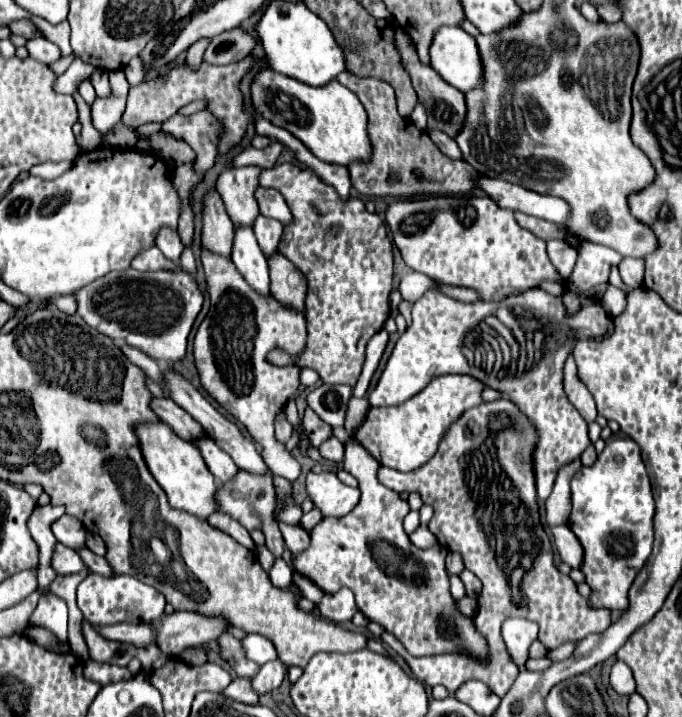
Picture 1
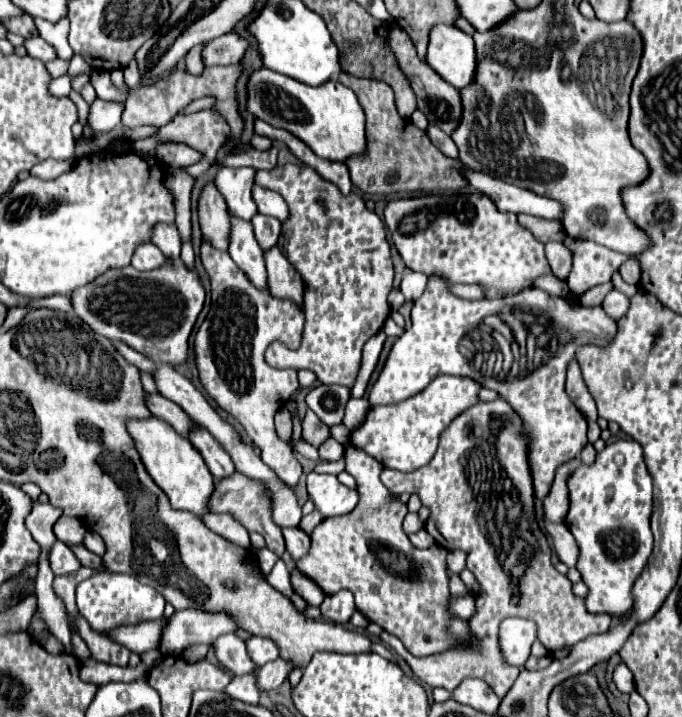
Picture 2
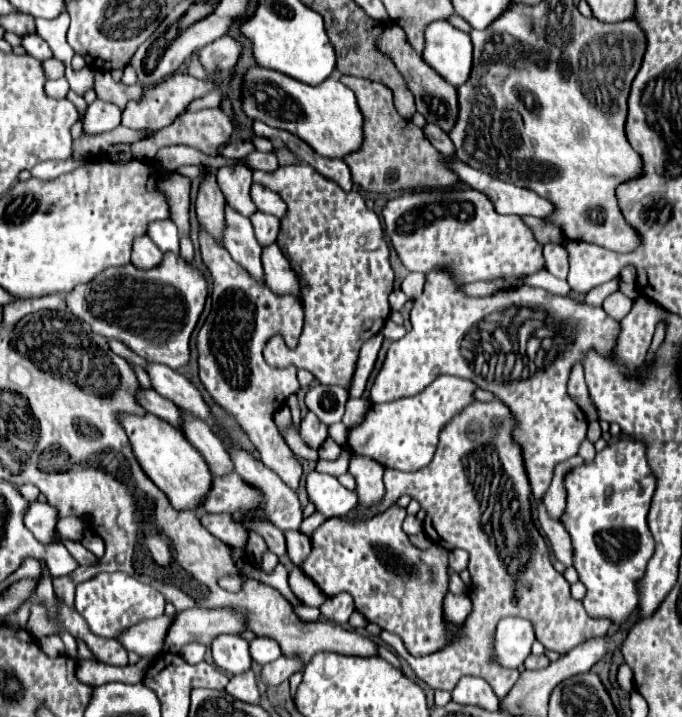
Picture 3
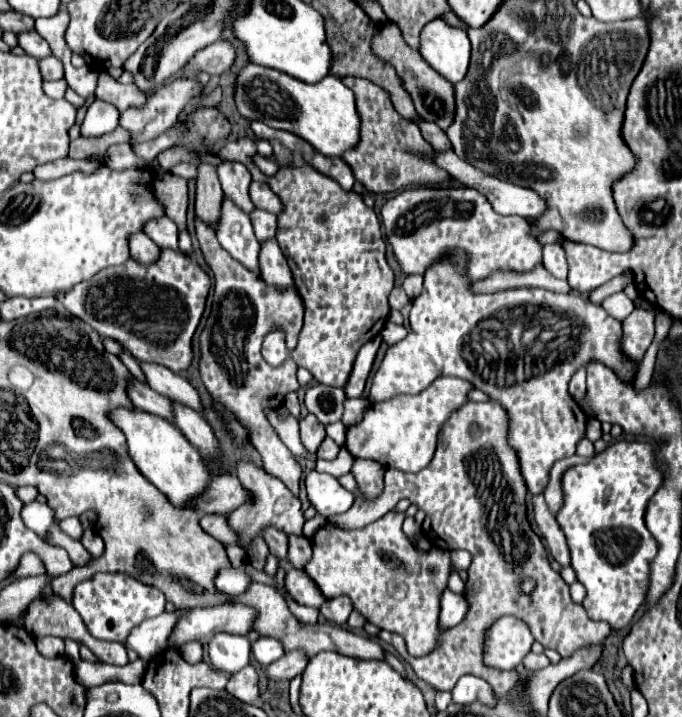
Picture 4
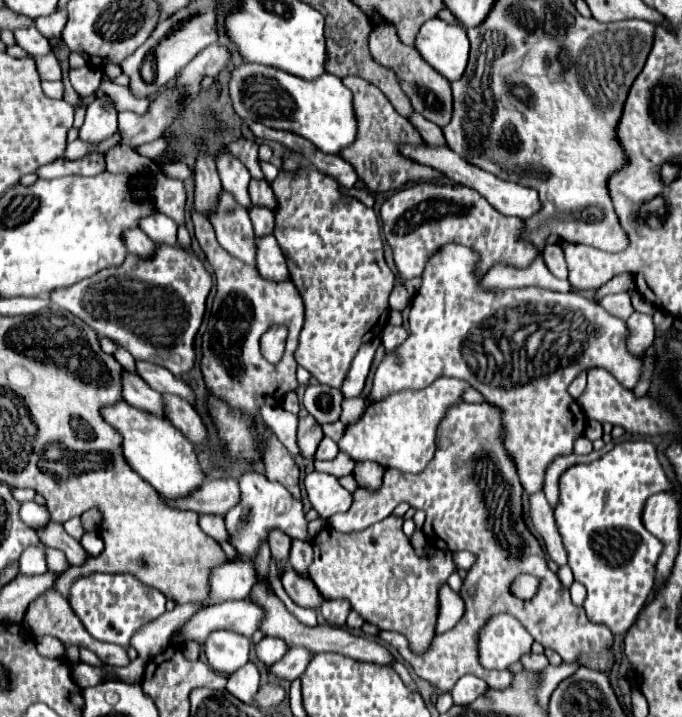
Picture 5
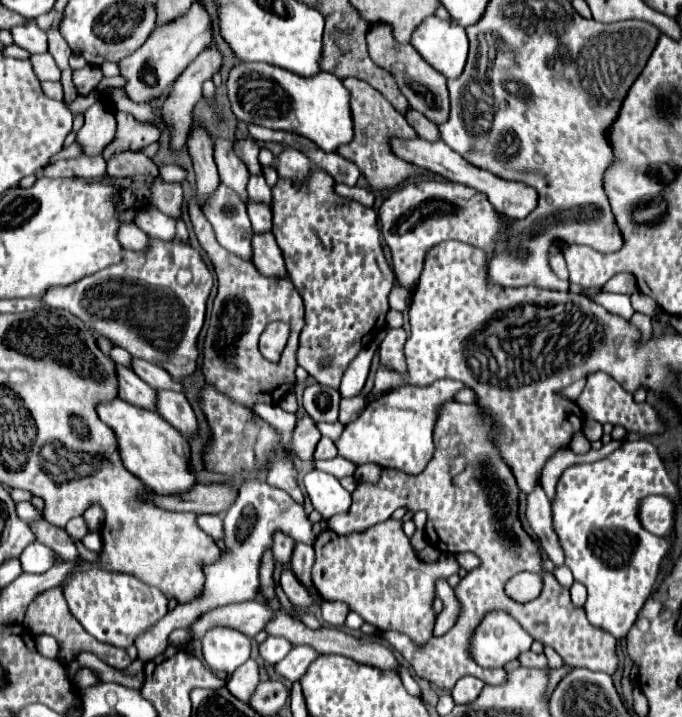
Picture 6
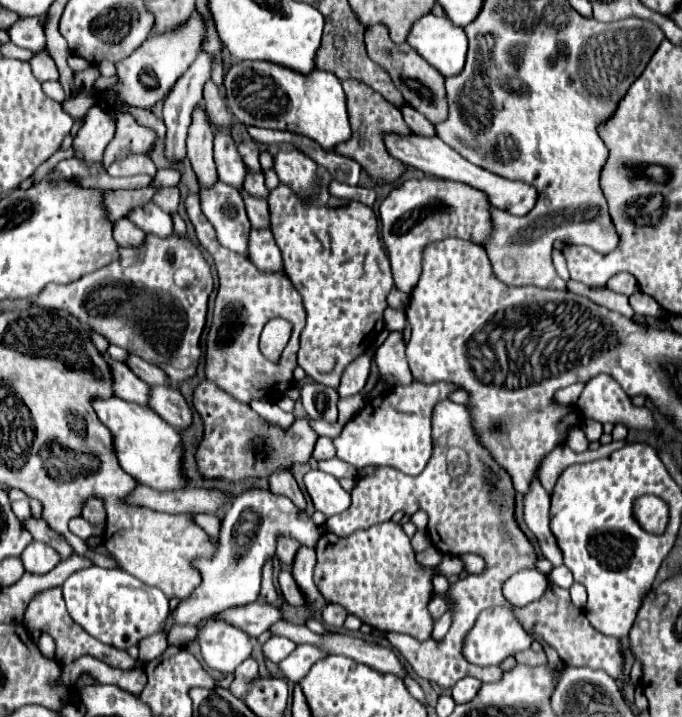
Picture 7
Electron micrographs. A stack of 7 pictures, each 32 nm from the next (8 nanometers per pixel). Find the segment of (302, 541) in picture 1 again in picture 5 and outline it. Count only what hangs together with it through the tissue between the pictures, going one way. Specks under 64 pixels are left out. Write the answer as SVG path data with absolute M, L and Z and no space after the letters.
M292 540L292 552L290 552L290 564L296 572L300 572L302 578L308 578L308 566L314 560L312 544L302 540Z

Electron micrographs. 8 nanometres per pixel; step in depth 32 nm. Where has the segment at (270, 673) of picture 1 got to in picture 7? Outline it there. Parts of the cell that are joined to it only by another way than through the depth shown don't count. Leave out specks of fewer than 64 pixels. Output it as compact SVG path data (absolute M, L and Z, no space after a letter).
M304 644L304 646L298 646L286 660L282 660L280 668L288 680L298 682L308 674L312 664L316 664L318 660L322 660L326 656L328 656L326 650L322 650L314 644Z

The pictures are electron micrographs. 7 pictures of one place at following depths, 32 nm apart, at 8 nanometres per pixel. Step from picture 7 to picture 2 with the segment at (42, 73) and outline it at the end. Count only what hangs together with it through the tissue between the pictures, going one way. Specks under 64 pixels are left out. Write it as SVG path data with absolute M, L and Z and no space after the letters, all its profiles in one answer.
M50 60L50 62L46 62L46 70L48 70L48 74L52 76L52 78L58 78L58 76L64 76L66 74L66 70L68 70L68 62L66 60Z

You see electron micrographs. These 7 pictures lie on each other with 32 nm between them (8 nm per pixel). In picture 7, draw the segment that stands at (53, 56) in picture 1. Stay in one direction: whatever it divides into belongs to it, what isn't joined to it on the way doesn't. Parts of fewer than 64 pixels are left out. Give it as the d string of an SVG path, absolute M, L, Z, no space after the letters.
M38 16L32 18L20 18L18 22L14 22L8 30L10 40L20 46L20 48L28 48L32 52L42 52L46 46L46 36L42 30L42 22Z

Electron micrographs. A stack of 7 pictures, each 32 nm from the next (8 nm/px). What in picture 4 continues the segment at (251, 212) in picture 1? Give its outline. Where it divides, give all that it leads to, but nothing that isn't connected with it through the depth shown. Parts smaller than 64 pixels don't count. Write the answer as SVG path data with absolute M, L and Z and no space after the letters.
M222 160L218 164L218 176L220 176L220 184L222 184L224 194L232 196L234 204L240 204L240 208L244 208L244 212L250 214L254 210L254 204L248 194L248 186L252 182L248 168L240 162Z

